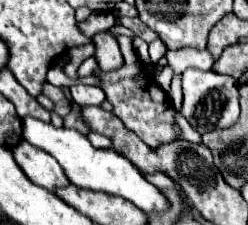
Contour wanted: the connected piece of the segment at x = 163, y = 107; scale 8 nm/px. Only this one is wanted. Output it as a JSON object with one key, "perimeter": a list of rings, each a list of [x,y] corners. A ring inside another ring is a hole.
{"perimeter":[[[123,35],[117,37],[120,50],[124,54],[124,66],[112,72],[102,72],[102,70],[94,70],[94,76],[100,78],[100,88],[106,92],[108,102],[114,106],[112,114],[116,114],[124,126],[128,130],[132,130],[134,134],[138,134],[150,148],[158,148],[162,144],[174,142],[176,138],[180,138],[174,132],[174,124],[176,124],[176,110],[168,98],[168,94],[156,84],[152,82],[154,76],[142,74],[138,72],[136,64],[138,64],[138,54],[132,46],[130,38],[124,38]]]}

